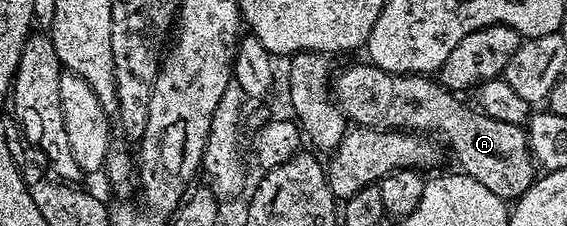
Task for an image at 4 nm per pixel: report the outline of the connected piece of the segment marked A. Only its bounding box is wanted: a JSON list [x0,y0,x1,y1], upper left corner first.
[333,62,537,202]

